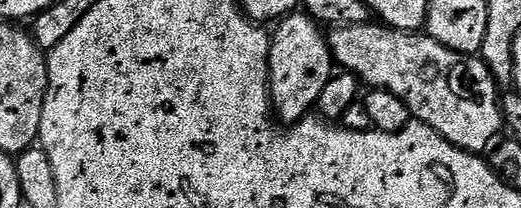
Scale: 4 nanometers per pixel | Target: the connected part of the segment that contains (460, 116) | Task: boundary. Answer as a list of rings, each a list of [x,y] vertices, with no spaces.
[[[379,22],[332,27],[327,36],[327,44],[331,48],[332,61],[342,71],[352,72],[364,85],[371,84],[367,86],[372,89],[383,88],[397,94],[397,98],[409,106],[412,117],[418,123],[437,130],[437,134],[461,150],[484,153],[484,149],[487,146],[489,148],[504,129],[502,105],[499,93],[497,94],[498,83],[480,57],[466,52],[450,52],[432,36],[401,32],[398,28],[388,28]]]

